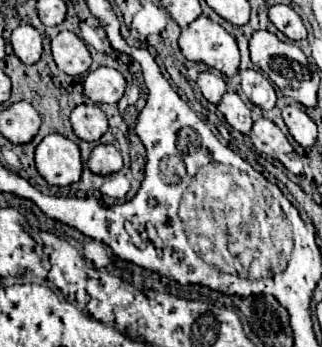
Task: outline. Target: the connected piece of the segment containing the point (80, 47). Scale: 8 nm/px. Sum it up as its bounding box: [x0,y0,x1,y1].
[52,31,92,75]

